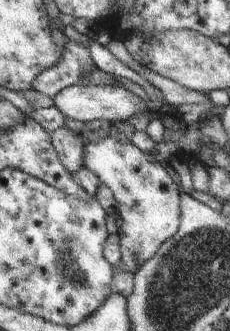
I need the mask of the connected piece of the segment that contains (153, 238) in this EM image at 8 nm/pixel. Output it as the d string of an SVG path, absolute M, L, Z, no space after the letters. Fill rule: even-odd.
M113 133L97 142L85 143L83 166L111 190L118 203L122 222L117 233L121 250L120 269L124 273L135 274L154 257L165 241L178 232L181 207L175 185L153 161L153 156L145 155L129 141L121 143L115 136Z

